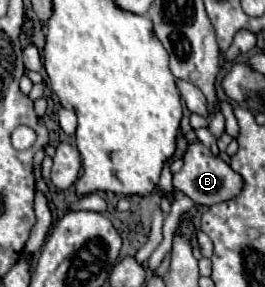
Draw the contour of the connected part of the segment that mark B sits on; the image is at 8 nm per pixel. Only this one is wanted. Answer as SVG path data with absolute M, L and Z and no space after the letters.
M199 141L189 145L183 169L177 175L173 175L173 187L177 191L191 197L197 205L207 205L207 207L237 197L243 191L243 185L245 185L243 177L237 171L233 171L221 157L213 155L211 149Z

